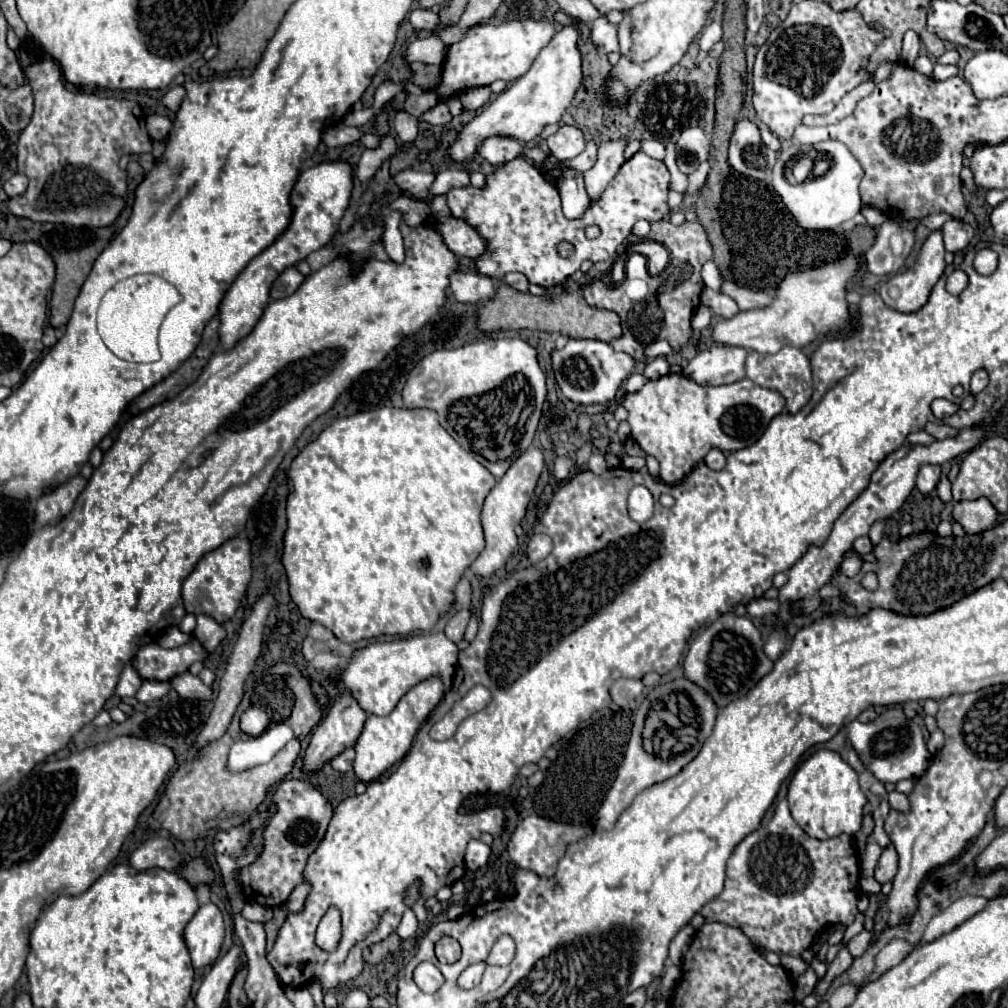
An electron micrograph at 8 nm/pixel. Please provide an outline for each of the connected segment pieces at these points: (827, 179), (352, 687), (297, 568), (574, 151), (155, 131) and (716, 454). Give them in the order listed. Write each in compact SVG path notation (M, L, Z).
M821 141L815 143L815 151L827 153L831 157L831 169L813 181L803 181L797 185L791 185L783 177L783 165L791 159L789 151L781 153L781 159L775 163L773 171L773 189L783 199L785 207L791 211L795 221L803 229L817 229L817 231L829 231L837 225L853 219L861 211L861 195L859 195L859 183L863 179L863 169L859 161L853 157L853 153L839 141Z
M443 631L439 633L421 633L407 639L397 639L389 643L373 643L357 651L349 667L341 673L341 683L357 697L359 705L373 715L389 715L399 699L415 687L419 681L429 677L439 677L449 689L455 667L457 667L459 647L447 639Z
M381 407L373 411L359 411L349 417L333 421L319 437L307 443L297 457L291 461L289 473L291 493L287 497L287 531L283 537L283 567L289 581L289 593L293 603L299 607L299 613L305 619L317 621L331 629L335 637L343 643L355 643L361 639L371 639L379 635L407 635L411 631L429 631L437 619L453 603L453 587L463 575L463 571L477 559L483 551L483 529L481 529L481 507L487 493L497 483L495 477L473 457L471 451L465 451L437 421L433 409L399 409L399 407Z
M563 123L559 125L557 133L547 139L551 155L579 155L585 149L583 131L575 125Z
M149 115L147 117L147 131L153 141L163 141L171 131L171 121L161 115Z
M711 449L707 455L705 455L705 465L713 471L719 471L725 467L725 453L719 451L719 449Z

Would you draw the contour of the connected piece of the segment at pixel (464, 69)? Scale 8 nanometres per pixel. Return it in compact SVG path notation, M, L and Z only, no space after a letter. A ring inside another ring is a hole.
M509 11L507 19L499 25L485 23L485 25L477 25L477 27L469 29L469 33L463 41L449 47L449 53L443 63L441 85L433 91L427 91L425 95L419 95L419 97L409 95L405 101L405 111L419 119L427 109L437 105L439 99L457 95L457 93L447 93L447 85L453 87L455 91L461 91L461 89L467 89L473 85L489 85L497 79L511 83L511 81L523 77L529 71L529 67L533 65L539 51L549 43L549 39L553 37L555 31L557 31L555 23L545 21L545 19L535 21L535 19L519 15L517 11L515 13Z

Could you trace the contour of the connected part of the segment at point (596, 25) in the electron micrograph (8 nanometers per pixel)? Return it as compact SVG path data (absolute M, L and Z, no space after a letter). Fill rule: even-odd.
M599 17L591 23L591 41L597 47L597 51L609 55L613 51L619 51L617 45L617 27L609 23L605 17Z

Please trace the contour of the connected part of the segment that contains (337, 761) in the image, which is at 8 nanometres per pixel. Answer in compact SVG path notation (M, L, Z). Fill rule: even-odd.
M347 747L347 749L341 751L339 755L335 755L335 757L329 761L329 765L331 765L335 771L345 773L345 771L349 771L349 769L353 767L353 759L355 759L355 749L353 749L353 747Z

